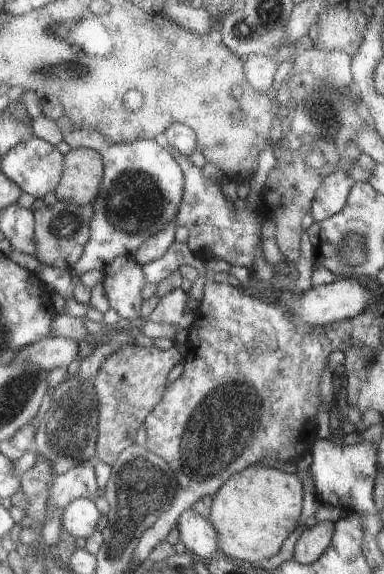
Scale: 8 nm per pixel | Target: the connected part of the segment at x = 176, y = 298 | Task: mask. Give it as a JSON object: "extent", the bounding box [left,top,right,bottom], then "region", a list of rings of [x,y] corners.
{"extent":[144,288,194,330],"region":[[[180,288],[169,291],[167,295],[159,298],[157,305],[144,316],[144,321],[163,324],[178,324],[187,330],[194,320],[194,315],[187,306],[187,295]]]}

